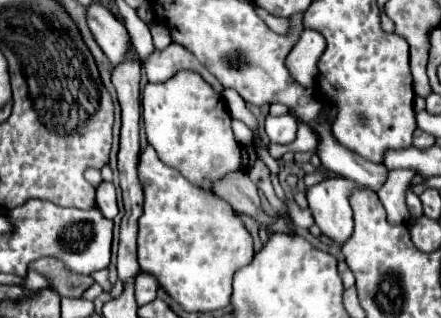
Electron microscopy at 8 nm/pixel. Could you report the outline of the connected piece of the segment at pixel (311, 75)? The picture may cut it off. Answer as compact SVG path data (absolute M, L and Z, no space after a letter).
M304 29L300 41L294 45L286 59L286 67L296 81L306 88L313 87L318 75L318 57L326 49L326 39L314 29Z

